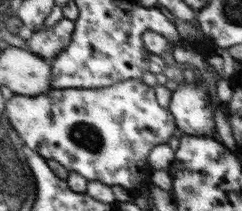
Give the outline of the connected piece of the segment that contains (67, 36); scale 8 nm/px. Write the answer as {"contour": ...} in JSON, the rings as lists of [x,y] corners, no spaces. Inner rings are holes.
{"contour":[[[63,17],[52,28],[34,33],[27,40],[26,48],[50,61],[70,45],[75,31],[76,22]]]}

